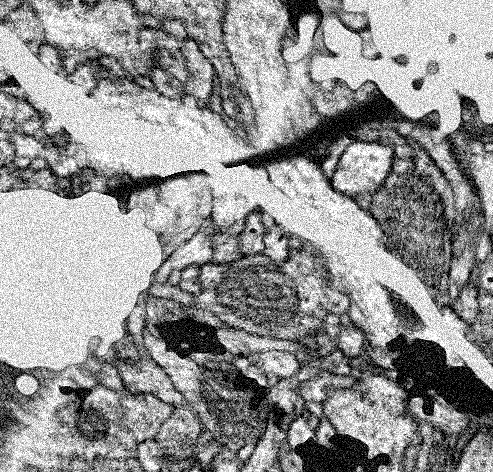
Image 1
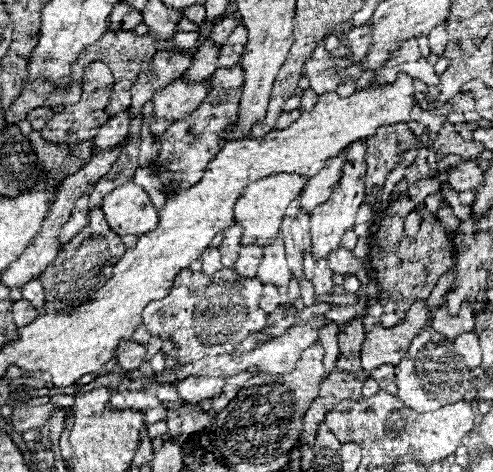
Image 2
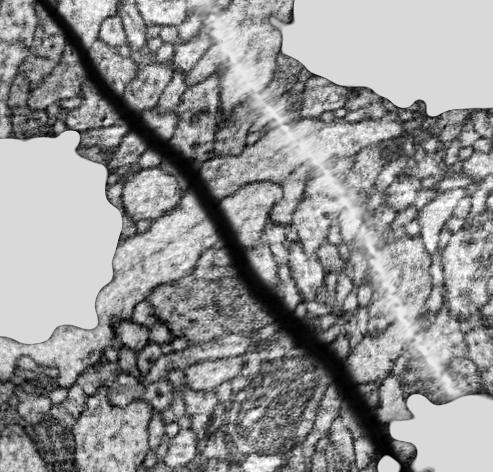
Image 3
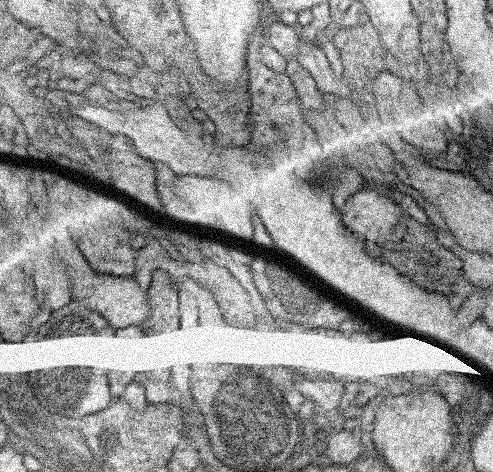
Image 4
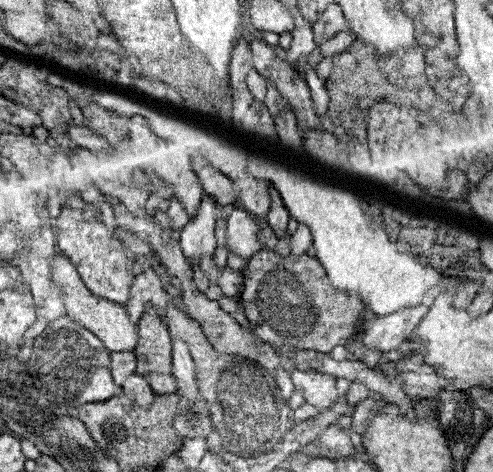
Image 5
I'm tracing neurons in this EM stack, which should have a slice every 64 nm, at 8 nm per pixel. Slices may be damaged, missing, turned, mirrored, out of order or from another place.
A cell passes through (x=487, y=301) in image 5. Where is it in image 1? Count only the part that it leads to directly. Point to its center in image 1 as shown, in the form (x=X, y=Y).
(x=466, y=307)

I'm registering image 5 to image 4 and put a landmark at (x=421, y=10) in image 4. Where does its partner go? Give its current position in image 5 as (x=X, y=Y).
(x=427, y=35)

